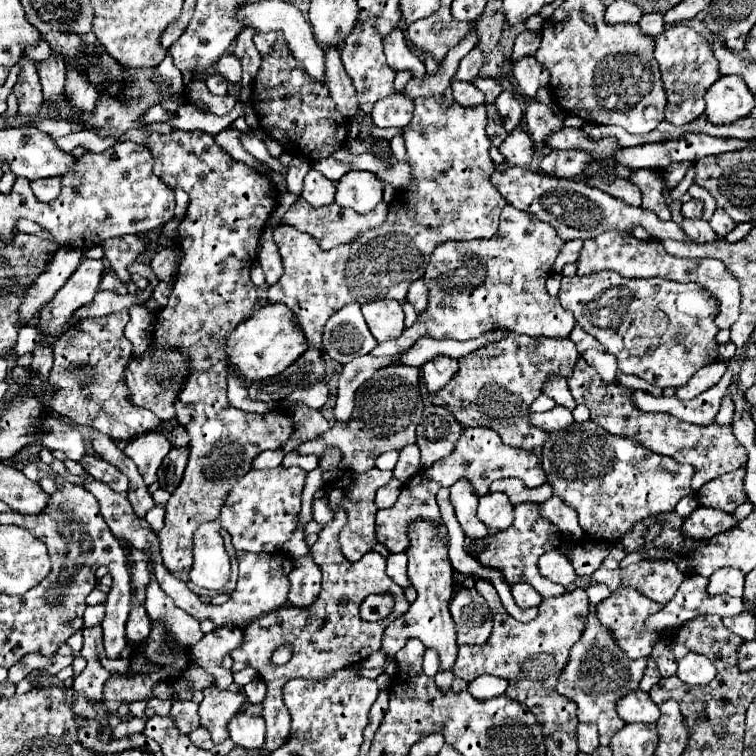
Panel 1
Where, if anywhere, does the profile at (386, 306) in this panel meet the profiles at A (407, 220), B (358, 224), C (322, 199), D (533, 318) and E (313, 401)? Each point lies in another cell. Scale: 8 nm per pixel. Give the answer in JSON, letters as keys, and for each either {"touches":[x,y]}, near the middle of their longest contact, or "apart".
{"A":{"touches":[380,299]},"B":"apart","C":"apart","D":{"touches":[392,339]},"E":"apart"}

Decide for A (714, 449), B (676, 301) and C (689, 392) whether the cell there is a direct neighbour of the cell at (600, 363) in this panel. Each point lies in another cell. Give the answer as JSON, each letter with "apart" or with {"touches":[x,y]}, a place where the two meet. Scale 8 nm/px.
{"A":{"touches":[596,371]},"B":{"touches":[613,355]},"C":"apart"}

